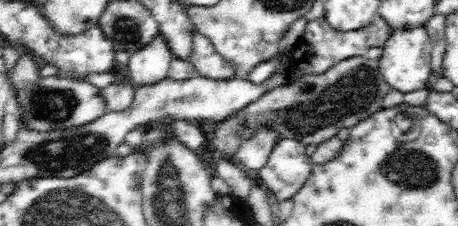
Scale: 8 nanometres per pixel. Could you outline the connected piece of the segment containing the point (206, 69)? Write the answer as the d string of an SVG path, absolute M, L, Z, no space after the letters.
M198 32L193 37L193 52L190 59L201 77L224 80L235 75L230 64L226 64L226 60L222 60L222 56L218 55L210 40Z

